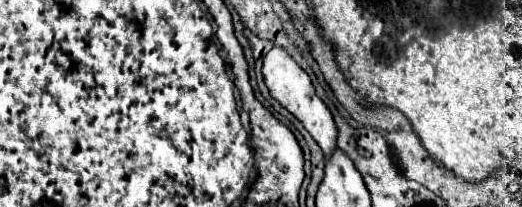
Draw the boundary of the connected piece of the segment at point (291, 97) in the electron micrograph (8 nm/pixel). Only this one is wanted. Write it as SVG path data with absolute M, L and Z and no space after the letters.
M272 47L268 51L268 55L264 57L262 73L264 73L266 87L270 89L270 95L304 123L304 127L310 131L310 135L316 139L316 143L324 151L324 157L330 157L330 153L336 149L336 125L334 125L332 113L322 103L322 99L316 95L310 75L286 51L282 51L282 47Z

